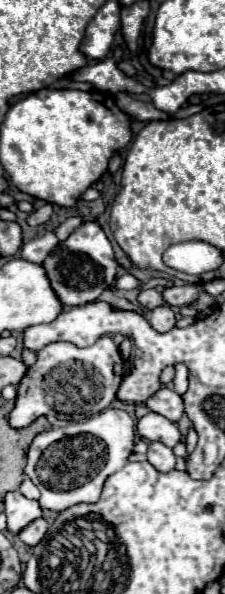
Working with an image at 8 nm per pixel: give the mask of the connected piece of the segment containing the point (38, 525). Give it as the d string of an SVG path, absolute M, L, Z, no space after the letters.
M38 518L36 522L28 524L28 526L18 534L18 538L20 538L26 546L36 546L36 544L44 538L48 526L50 526L50 524L48 524L44 518Z

